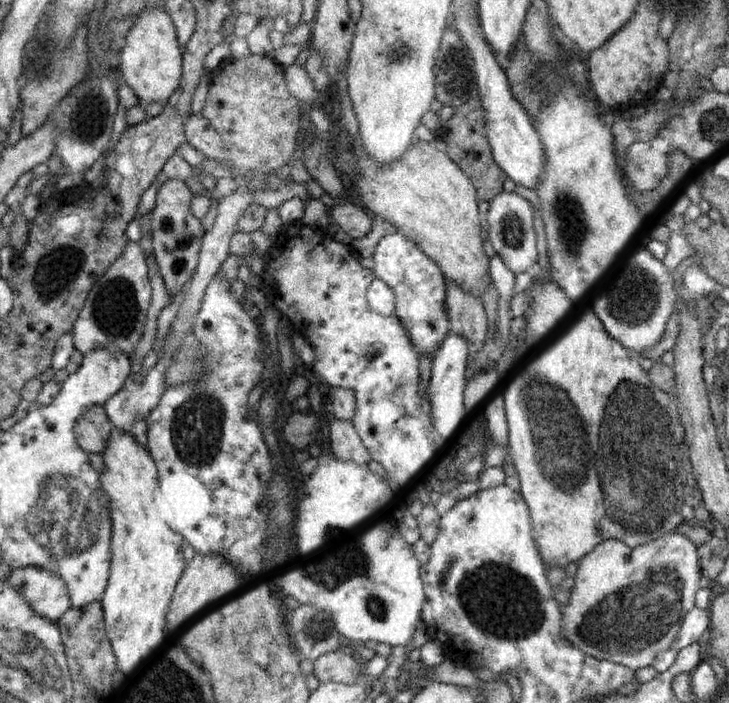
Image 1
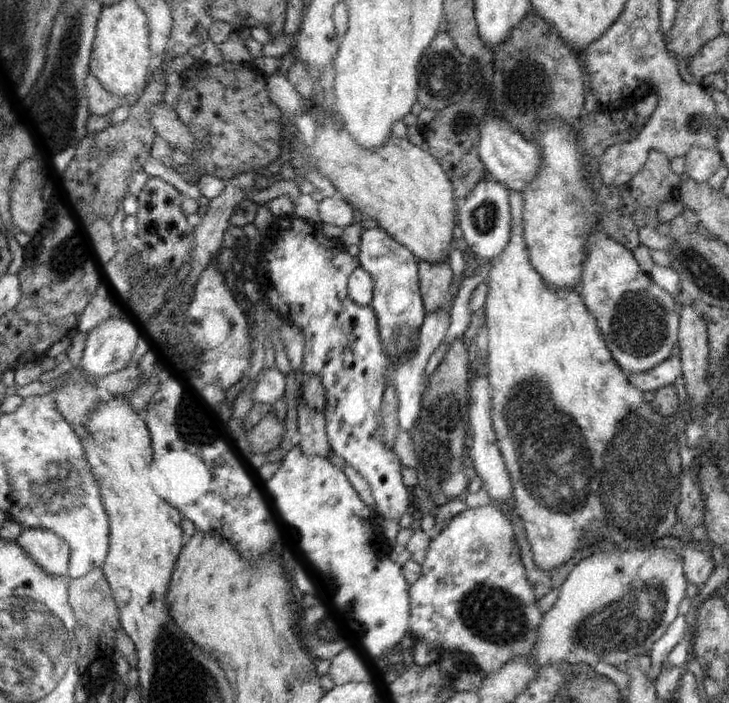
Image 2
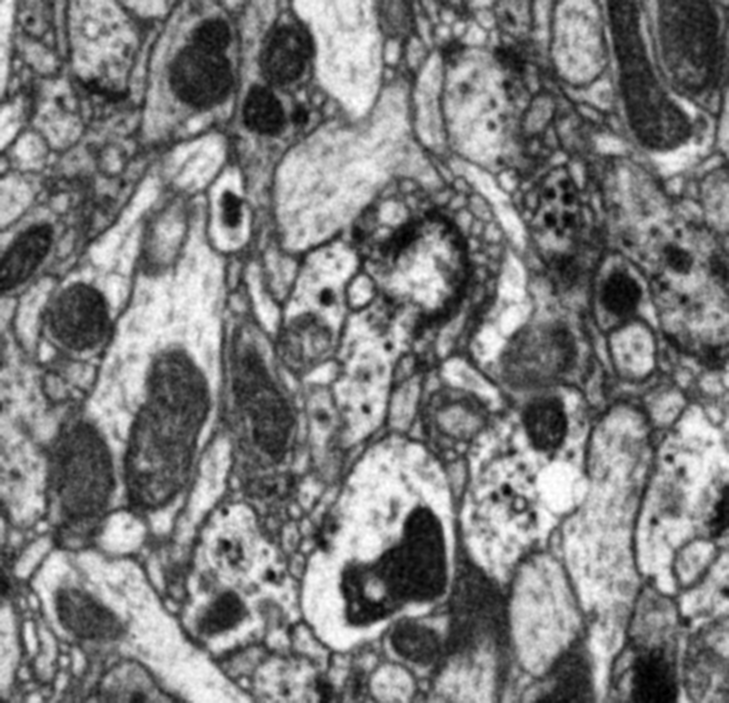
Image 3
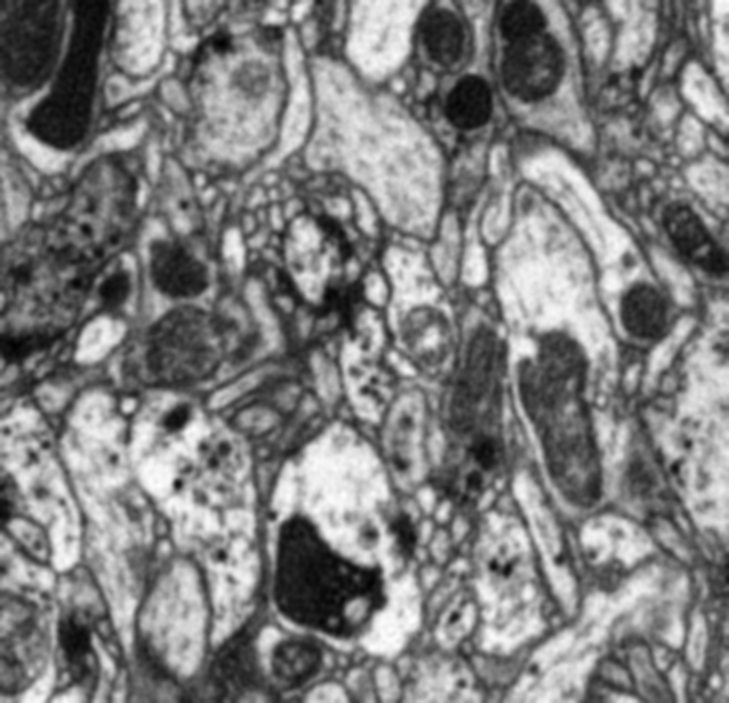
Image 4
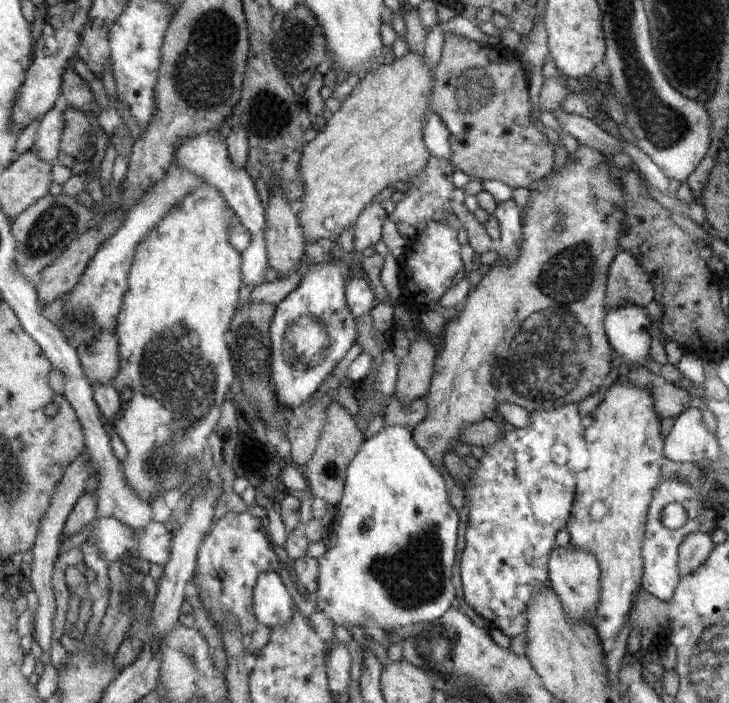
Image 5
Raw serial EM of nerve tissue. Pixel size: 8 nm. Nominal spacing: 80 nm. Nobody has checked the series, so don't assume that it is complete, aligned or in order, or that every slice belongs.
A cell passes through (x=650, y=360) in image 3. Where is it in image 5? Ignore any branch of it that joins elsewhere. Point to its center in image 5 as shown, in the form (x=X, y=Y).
(x=626, y=327)

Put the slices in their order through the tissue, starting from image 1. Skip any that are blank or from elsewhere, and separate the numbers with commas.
1, 2, 3, 4, 5

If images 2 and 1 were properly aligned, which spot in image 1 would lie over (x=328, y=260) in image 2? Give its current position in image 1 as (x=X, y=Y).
(x=342, y=272)

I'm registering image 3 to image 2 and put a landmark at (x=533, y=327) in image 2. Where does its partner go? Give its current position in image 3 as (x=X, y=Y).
(x=176, y=325)

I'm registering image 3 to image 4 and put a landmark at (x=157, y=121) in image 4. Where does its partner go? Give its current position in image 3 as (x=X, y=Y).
(x=565, y=127)

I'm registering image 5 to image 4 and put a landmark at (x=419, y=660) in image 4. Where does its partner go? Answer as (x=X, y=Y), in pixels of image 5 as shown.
(x=308, y=645)

